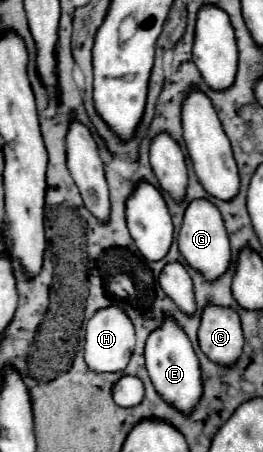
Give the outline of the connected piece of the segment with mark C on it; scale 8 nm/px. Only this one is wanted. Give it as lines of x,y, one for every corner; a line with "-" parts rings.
206,305
200,319
198,341
200,349
212,361
234,365
244,345
238,313
226,305

